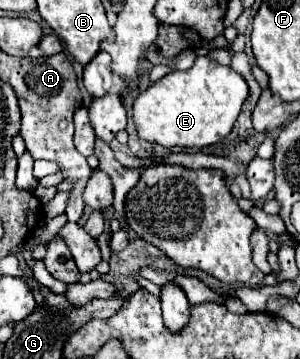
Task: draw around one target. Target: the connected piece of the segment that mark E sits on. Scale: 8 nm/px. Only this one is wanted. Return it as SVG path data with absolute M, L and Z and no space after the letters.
M197 56L189 70L171 72L137 96L133 104L133 122L139 136L147 142L201 150L221 142L233 130L247 94L249 88L241 74L207 56Z

